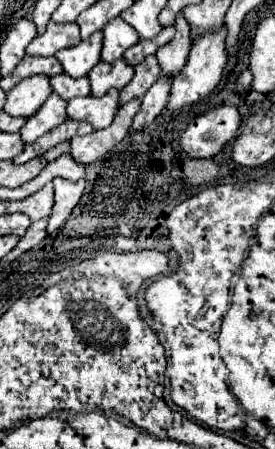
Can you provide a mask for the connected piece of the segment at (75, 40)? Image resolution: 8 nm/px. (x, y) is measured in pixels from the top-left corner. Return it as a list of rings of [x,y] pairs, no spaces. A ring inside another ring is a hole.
[[[48,22],[48,28],[42,36],[36,36],[28,46],[26,54],[30,56],[54,56],[62,48],[72,48],[80,44],[80,30],[78,24],[56,24]]]

